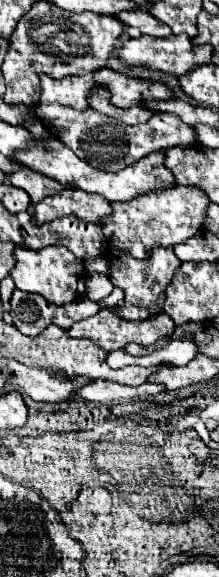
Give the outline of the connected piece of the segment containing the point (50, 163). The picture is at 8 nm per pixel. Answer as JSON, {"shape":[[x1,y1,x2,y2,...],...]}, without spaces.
{"shape":[[39,121,25,123,25,127,29,127,33,133,43,133,43,137,49,137,53,147,49,151,47,149,27,149,27,153,19,153,19,161,23,161,23,165,31,165,31,169,35,169,47,177,53,177,55,181,59,181,63,185,71,183,75,189,83,189,87,193,99,193,99,195,107,197,109,201,129,201,129,199,135,199,139,195,145,195,149,191,157,193,157,191,177,187,175,175,171,173,171,169,165,167,165,151,153,151,153,153,141,157,137,163,133,163,117,173,107,173,107,171,99,171,99,169,91,167,89,163,85,163,83,159,79,159,59,139,51,137]]}

